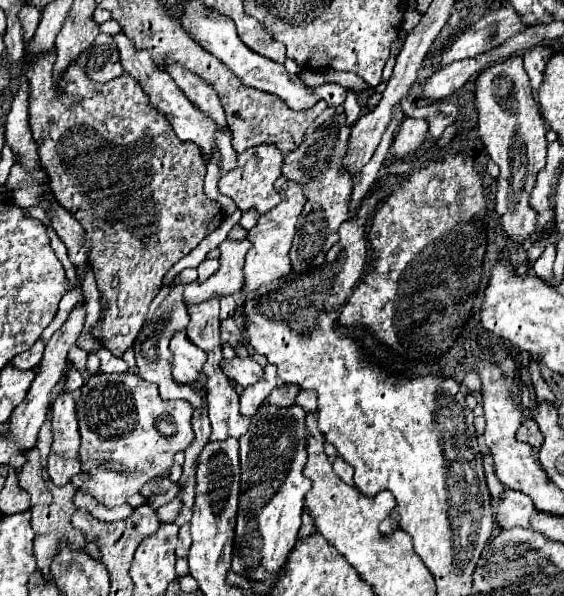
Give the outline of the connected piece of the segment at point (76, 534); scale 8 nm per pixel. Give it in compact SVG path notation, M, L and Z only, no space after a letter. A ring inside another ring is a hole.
M38 448L26 450L26 466L22 466L22 470L18 470L18 480L20 480L20 486L32 496L32 530L36 532L34 558L38 562L38 570L44 574L44 578L52 580L48 570L50 570L50 560L54 558L54 554L58 550L60 538L66 538L72 544L72 548L82 548L86 544L82 532L72 528L72 524L70 524L70 518L76 510L76 506L74 506L76 488L72 486L72 482L68 482L66 486L54 486L52 478L48 476L46 468L40 462Z

